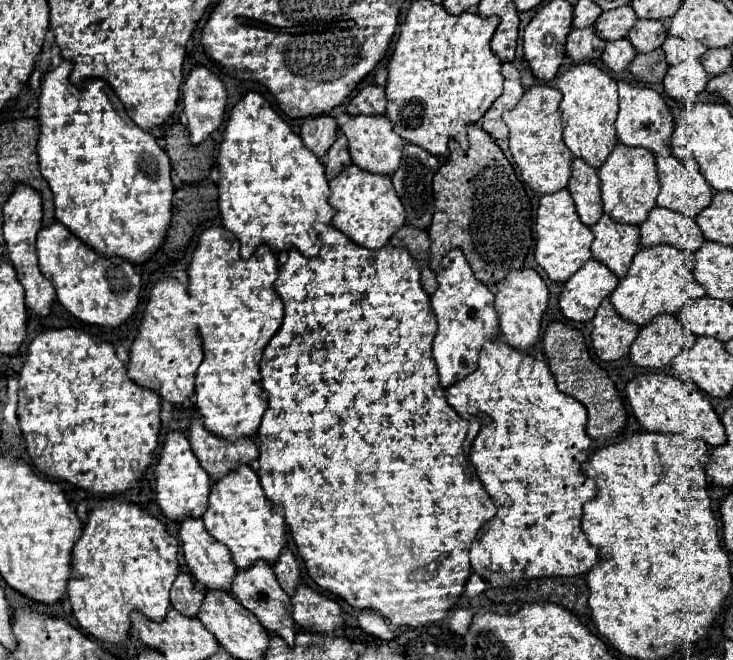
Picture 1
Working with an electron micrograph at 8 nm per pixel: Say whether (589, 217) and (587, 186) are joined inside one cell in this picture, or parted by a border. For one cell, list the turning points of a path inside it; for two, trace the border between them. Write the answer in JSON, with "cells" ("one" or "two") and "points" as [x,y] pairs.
{"cells":"one","points":[[583,203]]}

